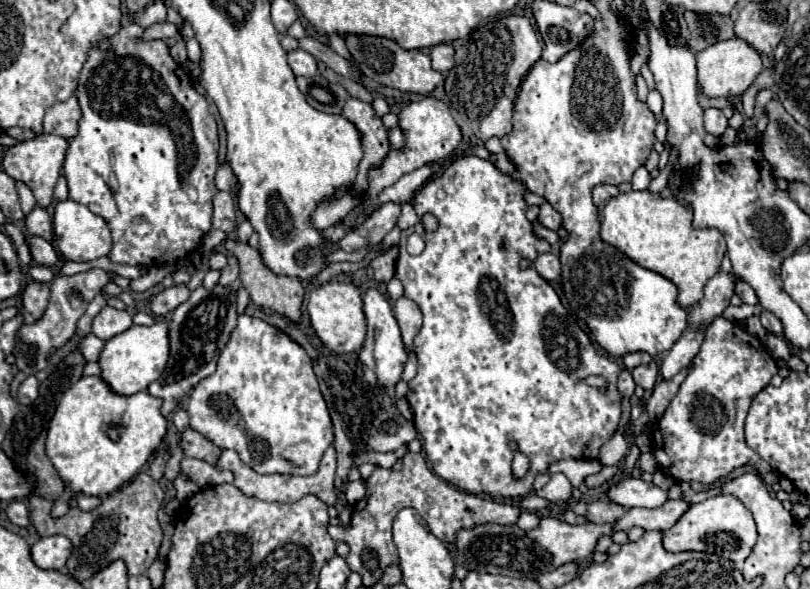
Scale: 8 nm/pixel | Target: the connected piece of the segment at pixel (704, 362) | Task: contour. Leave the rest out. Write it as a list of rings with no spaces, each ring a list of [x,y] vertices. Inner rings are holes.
[[[715,317],[711,321],[711,327],[707,327],[705,341],[701,345],[701,351],[697,353],[697,359],[693,359],[693,369],[687,375],[687,379],[681,383],[677,395],[667,405],[663,417],[657,421],[655,431],[651,431],[653,439],[653,455],[661,469],[671,473],[677,481],[699,481],[703,485],[711,485],[717,479],[729,475],[733,469],[741,465],[751,465],[759,471],[763,477],[767,471],[771,471],[771,465],[755,453],[743,437],[745,417],[751,407],[753,397],[769,385],[771,377],[777,373],[775,359],[767,353],[763,343],[745,331],[743,325],[727,321],[725,317]]]

